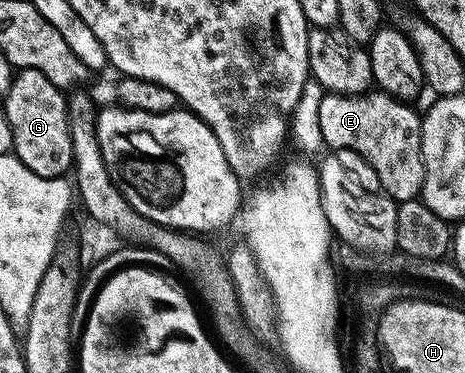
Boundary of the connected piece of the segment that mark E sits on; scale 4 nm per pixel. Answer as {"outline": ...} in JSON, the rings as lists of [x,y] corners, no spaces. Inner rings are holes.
{"outline":[[[326,92],[320,100],[320,132],[324,132],[326,146],[334,152],[351,150],[359,154],[378,177],[377,185],[397,203],[418,198],[426,175],[422,155],[422,119],[419,111],[410,106],[413,105],[401,98],[381,92]]]}

